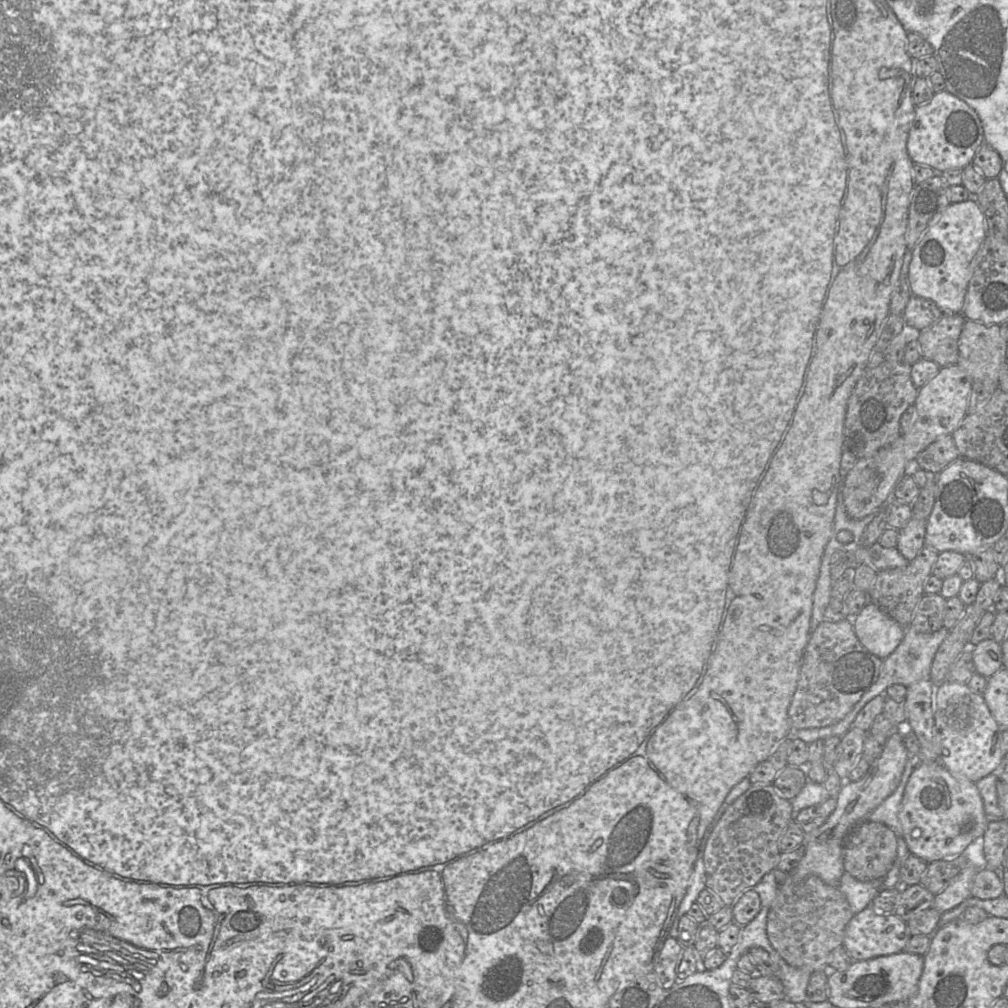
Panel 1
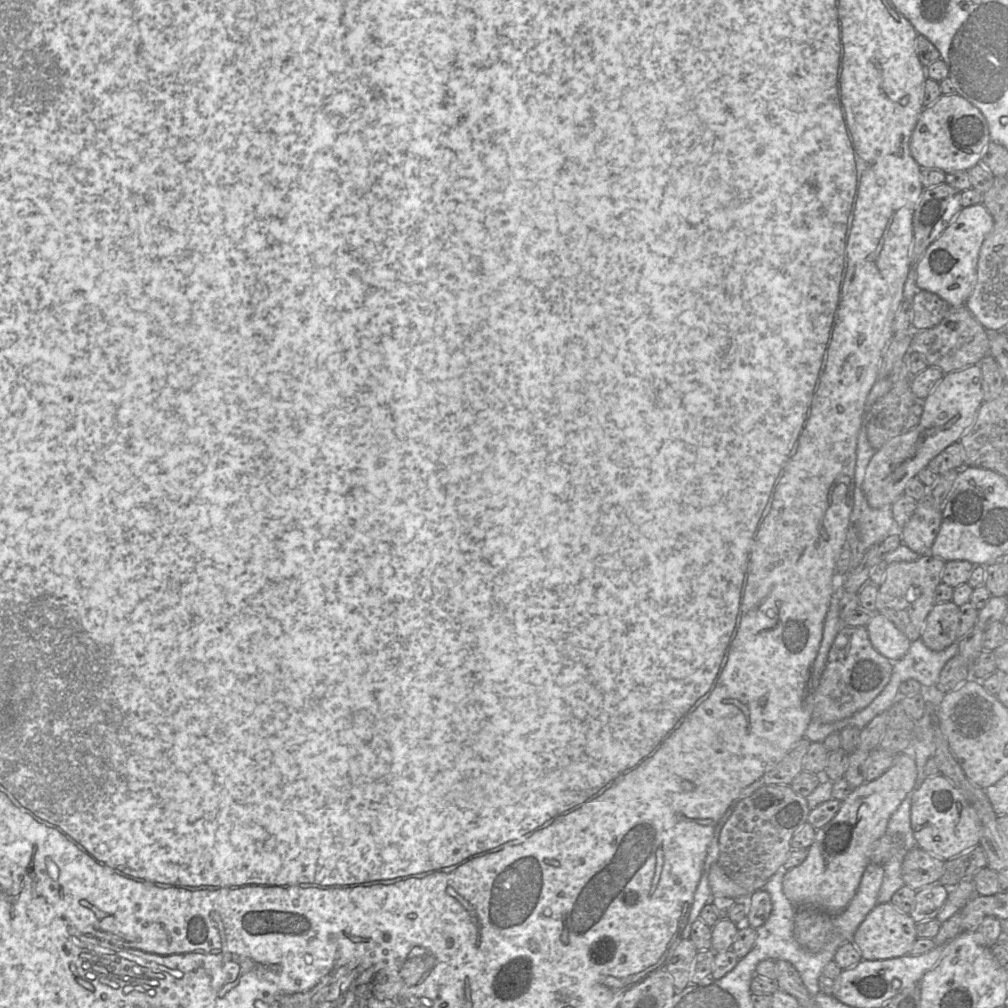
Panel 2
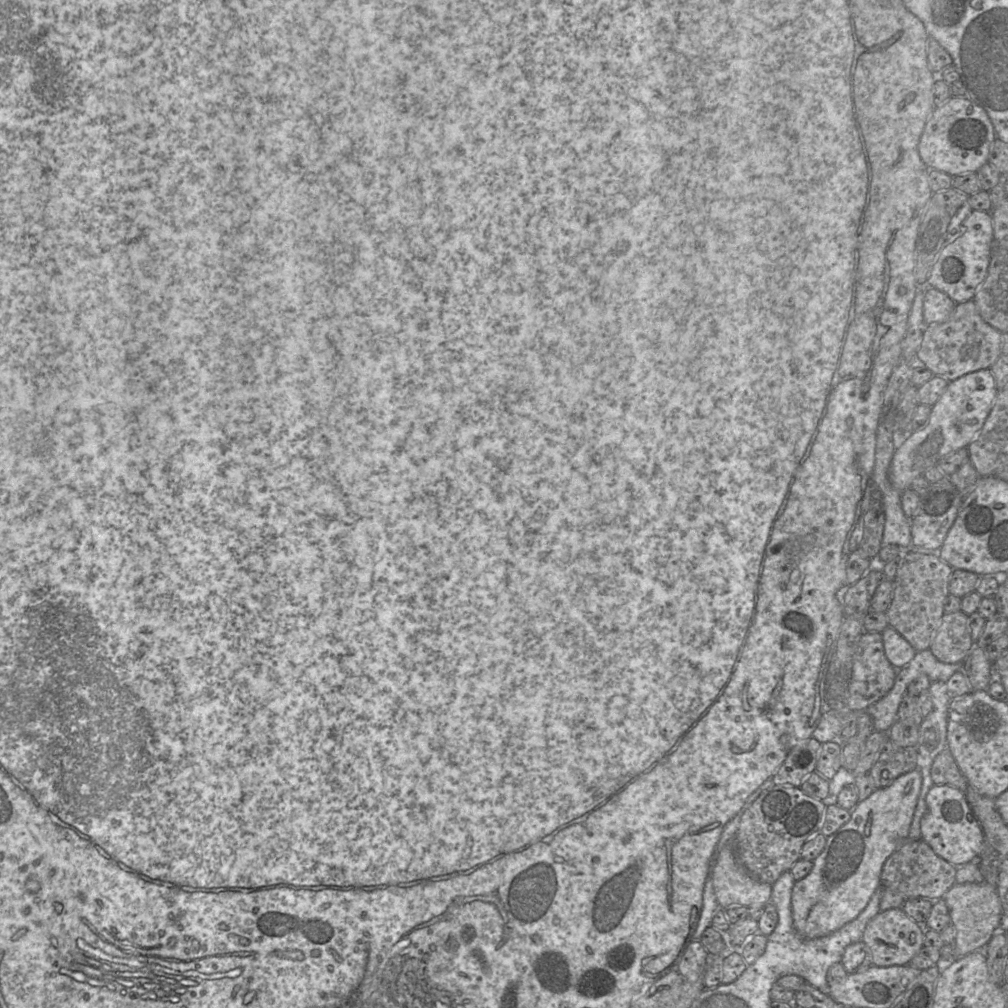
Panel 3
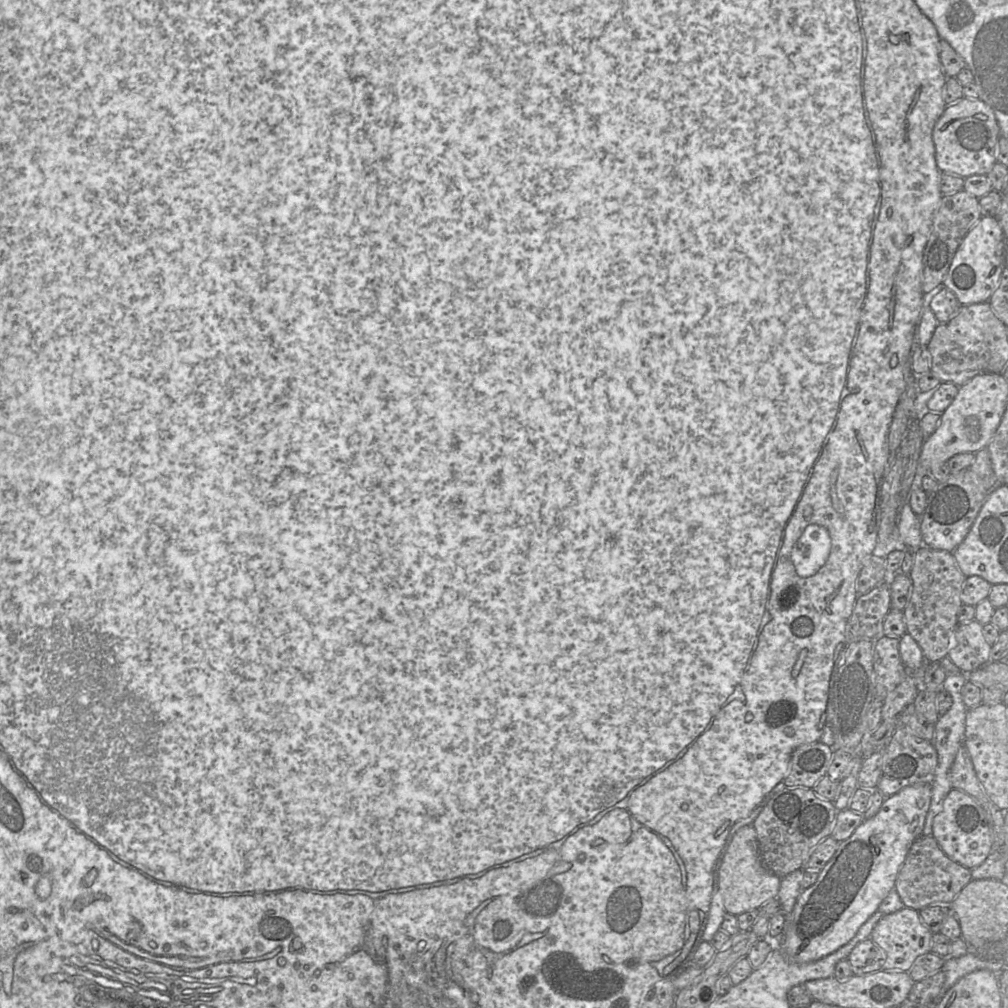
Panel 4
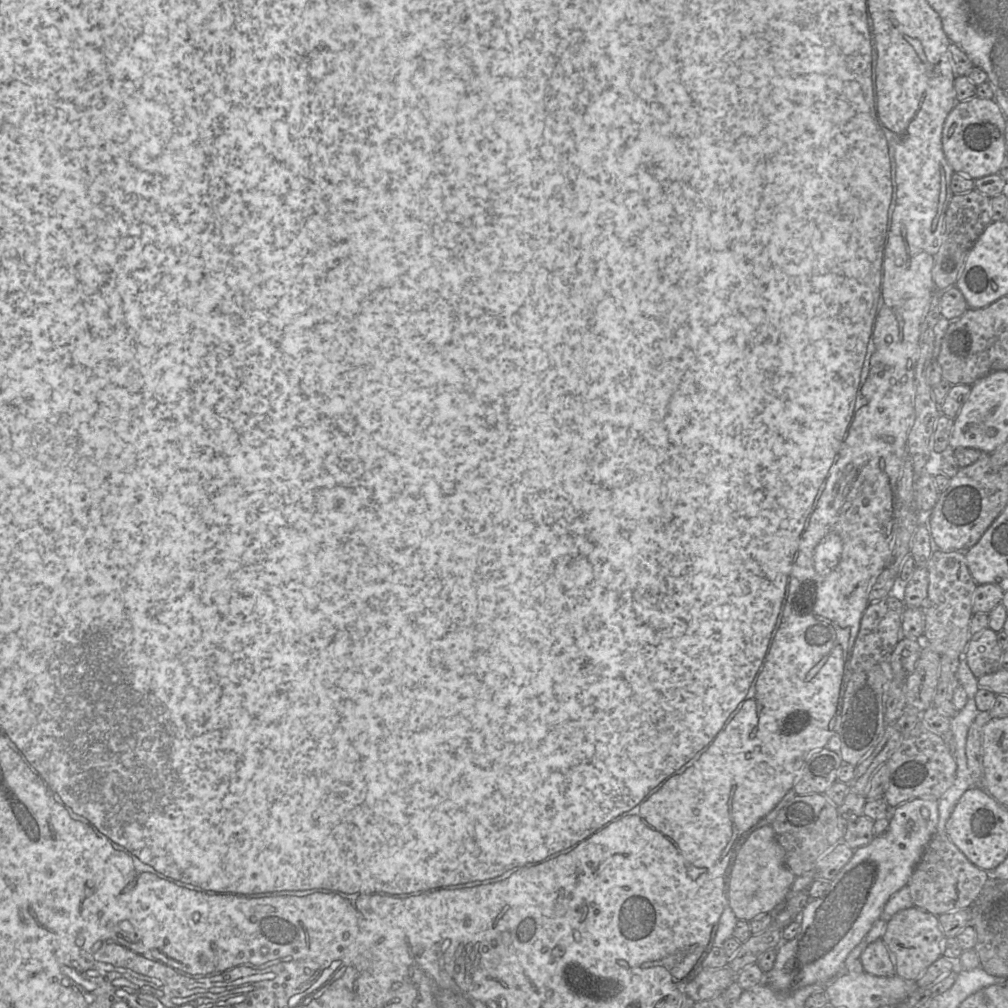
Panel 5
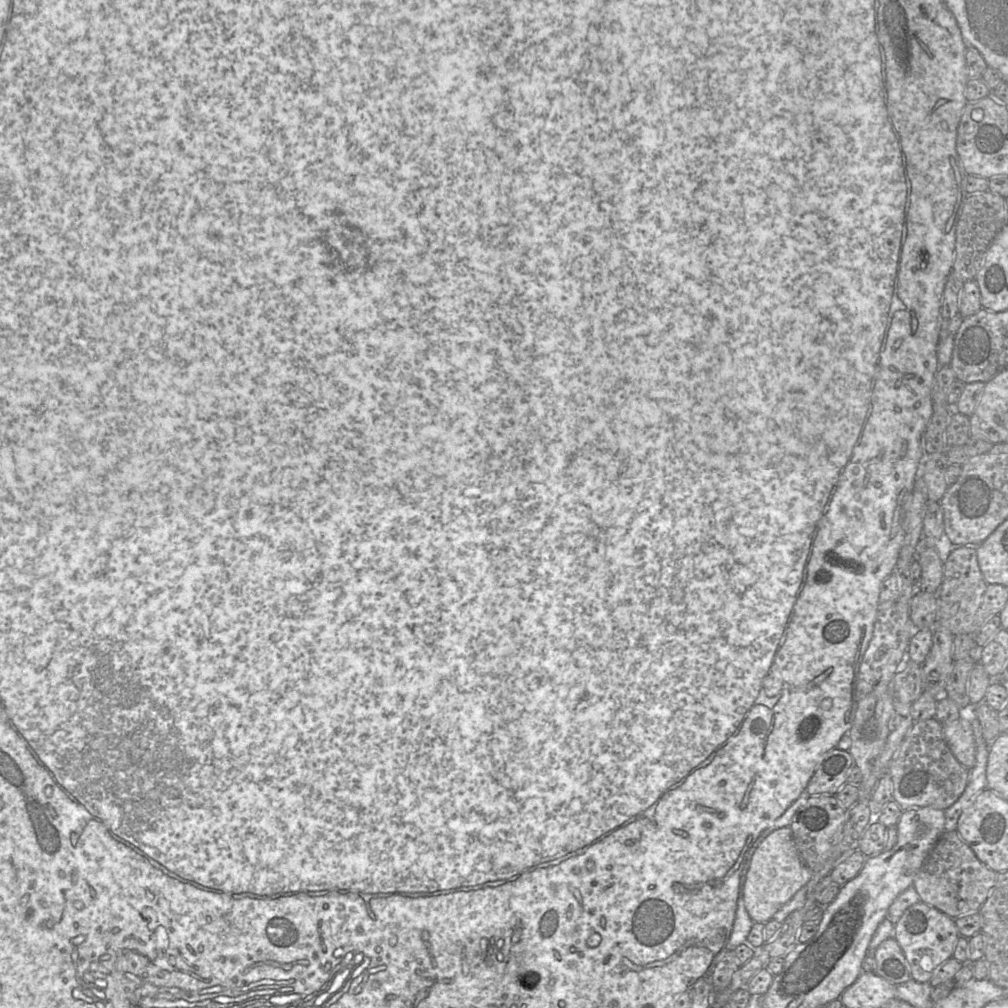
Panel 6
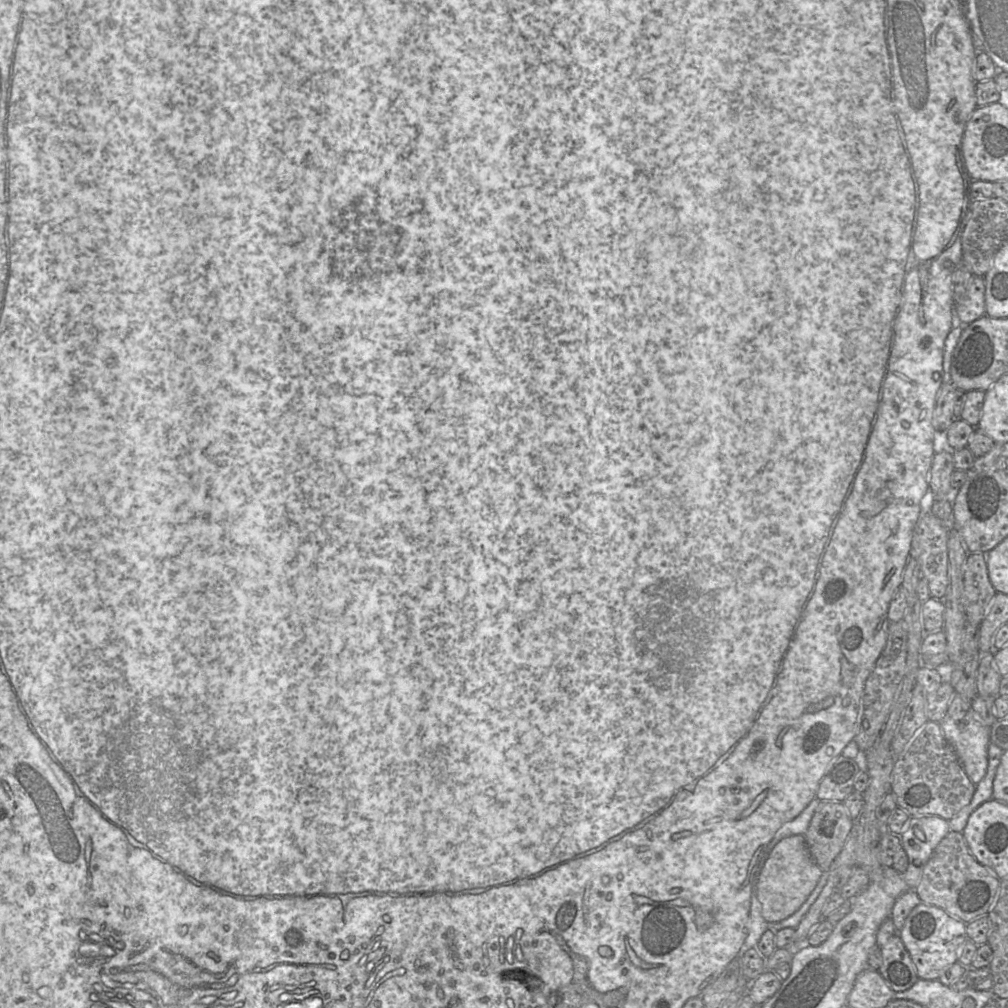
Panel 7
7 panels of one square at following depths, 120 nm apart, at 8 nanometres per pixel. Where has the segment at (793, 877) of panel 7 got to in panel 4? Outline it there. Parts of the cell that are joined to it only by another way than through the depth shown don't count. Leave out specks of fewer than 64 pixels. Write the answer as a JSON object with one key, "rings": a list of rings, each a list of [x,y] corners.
{"rings":[[[752,825],[737,829],[729,838],[716,867],[718,887],[727,913],[738,916],[758,910],[767,902],[777,899],[781,878],[770,872],[762,863],[758,850],[757,834]]]}

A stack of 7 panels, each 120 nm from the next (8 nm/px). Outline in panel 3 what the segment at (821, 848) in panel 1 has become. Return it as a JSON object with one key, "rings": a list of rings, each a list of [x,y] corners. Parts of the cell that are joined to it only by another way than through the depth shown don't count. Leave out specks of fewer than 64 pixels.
{"rings":[[[919,769],[899,776],[889,786],[876,789],[871,796],[860,801],[851,811],[850,820],[827,836],[825,847],[813,861],[811,872],[797,880],[792,889],[792,916],[799,935],[806,939],[826,936],[854,920],[866,908],[874,892],[881,886],[881,872],[885,861],[908,839],[921,785]]]}

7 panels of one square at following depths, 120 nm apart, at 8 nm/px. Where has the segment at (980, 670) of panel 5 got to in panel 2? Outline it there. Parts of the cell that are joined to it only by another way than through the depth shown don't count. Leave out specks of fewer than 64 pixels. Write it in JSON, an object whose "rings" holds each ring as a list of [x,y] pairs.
{"rings":[[[951,601],[935,604],[919,638],[932,651],[942,651],[959,638],[959,607]]]}

